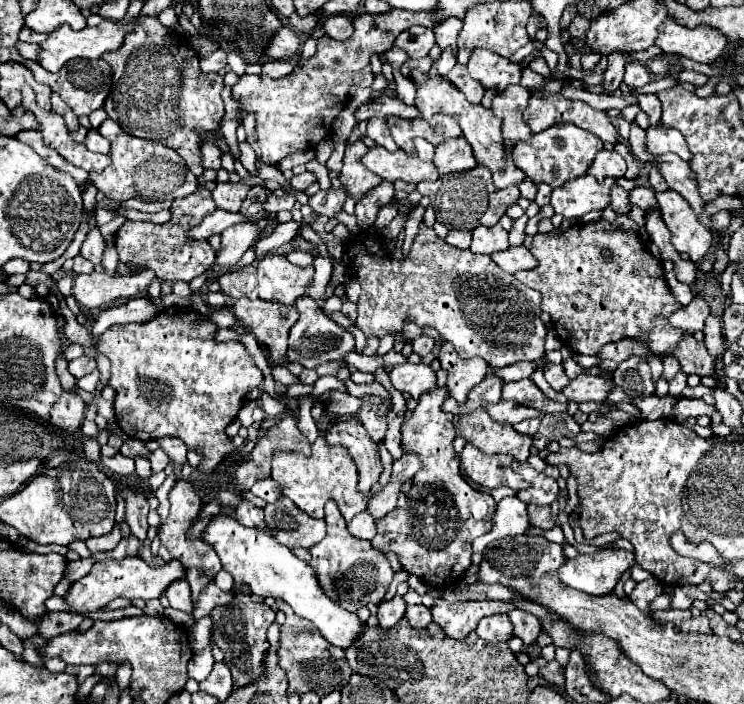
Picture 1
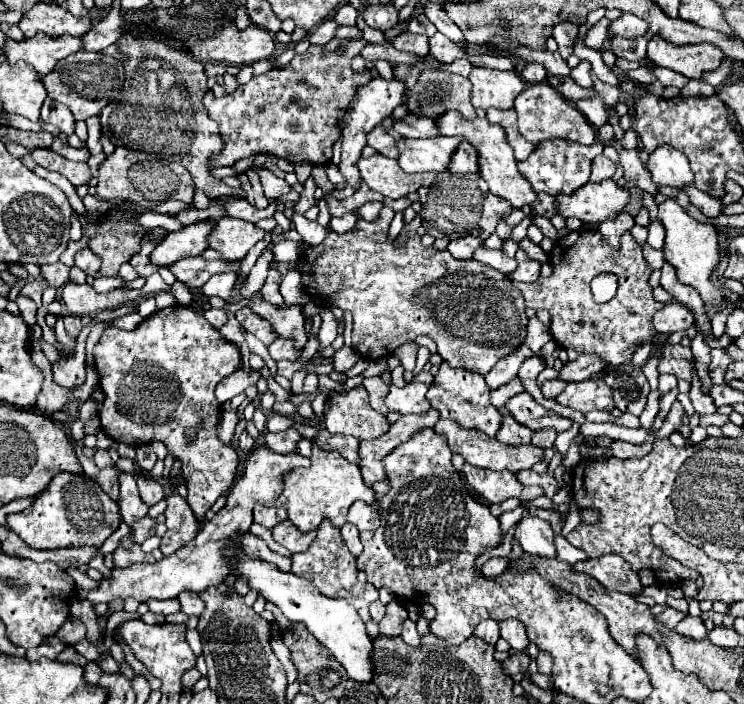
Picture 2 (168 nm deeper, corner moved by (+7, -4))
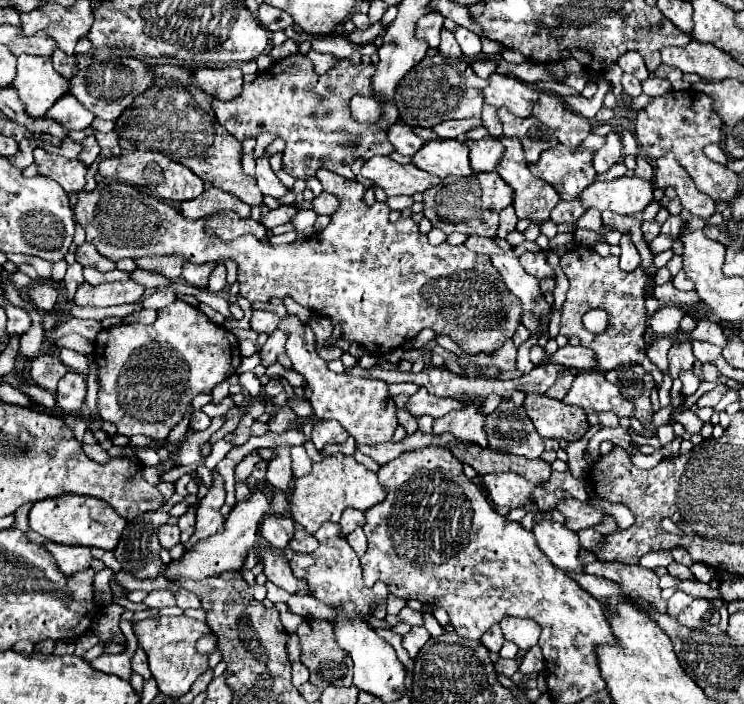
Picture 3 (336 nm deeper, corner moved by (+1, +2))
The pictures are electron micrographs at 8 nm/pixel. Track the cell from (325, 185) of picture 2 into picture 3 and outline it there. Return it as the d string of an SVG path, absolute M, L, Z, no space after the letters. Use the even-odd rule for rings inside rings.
M319 169L317 179L321 181L323 191L339 199L339 209L331 215L331 223L323 231L291 245L271 245L269 241L263 243L253 235L241 235L233 241L223 241L205 229L205 219L187 219L181 215L181 211L165 201L147 195L133 185L117 181L105 183L103 189L81 191L77 195L73 213L75 223L87 231L87 243L93 243L97 251L111 261L119 261L123 257L137 259L147 255L181 255L191 263L203 265L231 259L237 263L241 297L249 299L251 303L267 303L273 297L291 297L309 311L329 317L335 325L341 325L343 339L363 345L373 355L385 355L391 349L403 347L425 327L431 327L439 335L451 337L469 355L493 353L513 337L517 325L521 323L521 301L517 301L517 297L505 289L501 275L491 265L491 257L477 255L465 245L453 247L449 243L441 243L433 247L427 237L419 233L419 225L411 217L399 217L395 223L391 223L387 203L363 203L365 187L361 183L345 179L327 169Z

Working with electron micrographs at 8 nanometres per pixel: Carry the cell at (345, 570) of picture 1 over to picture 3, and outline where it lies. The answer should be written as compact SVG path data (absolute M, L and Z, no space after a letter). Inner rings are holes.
M325 523L321 525L321 529L317 529L313 533L313 537L319 541L319 547L313 553L295 553L291 557L291 569L293 575L297 579L305 579L309 583L309 591L315 599L323 601L329 607L341 607L343 603L353 603L357 613L367 617L373 615L377 619L385 619L387 617L387 585L377 581L373 587L365 587L363 579L361 579L361 565L359 565L359 557L355 555L353 549L349 549L349 543L339 537L337 531L337 523Z

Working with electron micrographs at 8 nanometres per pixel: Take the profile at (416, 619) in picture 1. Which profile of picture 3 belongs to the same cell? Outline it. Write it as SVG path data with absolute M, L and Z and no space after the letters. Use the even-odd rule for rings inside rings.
M413 627L407 635L403 635L403 647L411 659L415 659L415 655L427 641L429 641L429 633L425 627Z

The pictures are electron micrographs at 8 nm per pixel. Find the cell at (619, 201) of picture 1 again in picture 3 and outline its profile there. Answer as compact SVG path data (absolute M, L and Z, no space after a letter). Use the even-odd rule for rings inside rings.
M625 233L623 235L623 239L621 239L621 257L619 257L619 267L623 269L623 271L631 271L631 269L635 269L635 267L639 267L639 253L637 253L637 249L635 249L635 245L631 243L631 239L629 239L629 235Z

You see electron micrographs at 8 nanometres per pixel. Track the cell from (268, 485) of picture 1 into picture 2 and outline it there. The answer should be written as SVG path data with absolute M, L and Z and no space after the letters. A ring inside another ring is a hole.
M259 505L259 507L255 507L253 517L255 517L257 523L273 529L279 521L287 519L287 511L285 511L283 505L281 505L281 507L275 507L275 505L273 505L273 507L263 507L263 505Z

